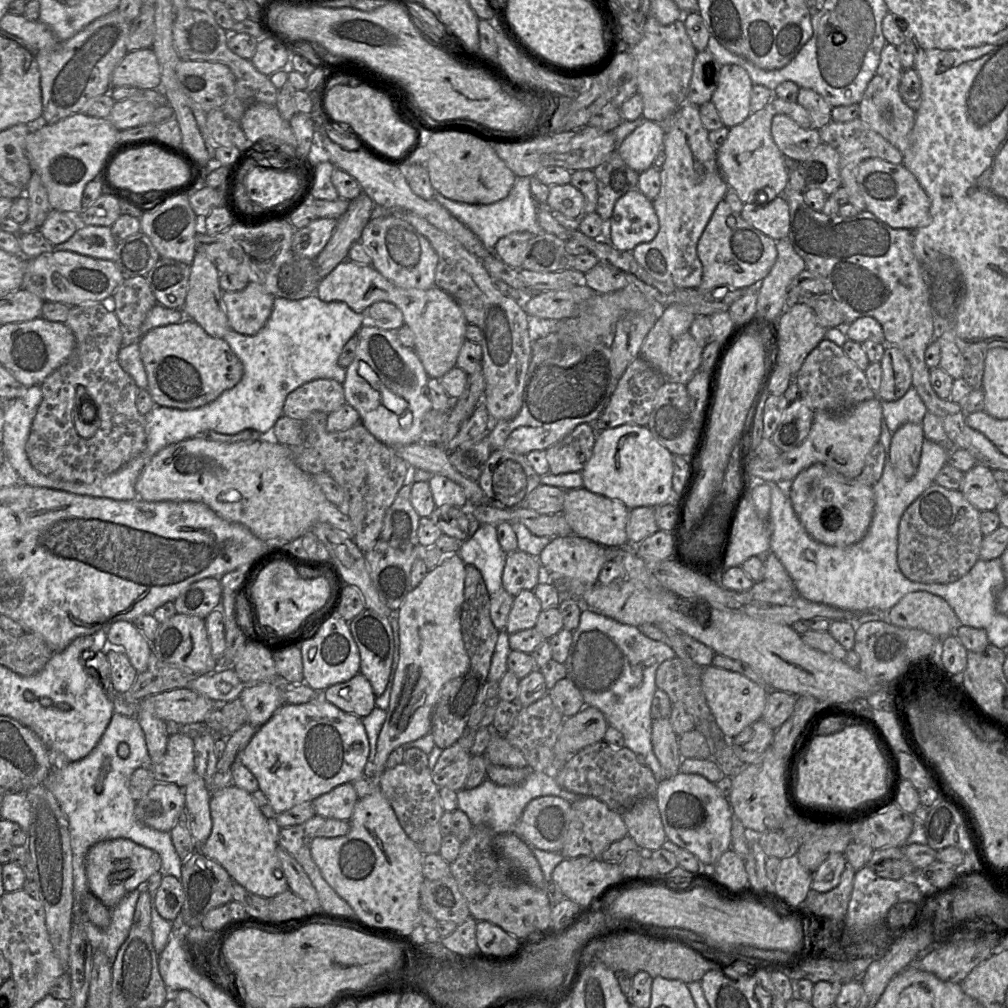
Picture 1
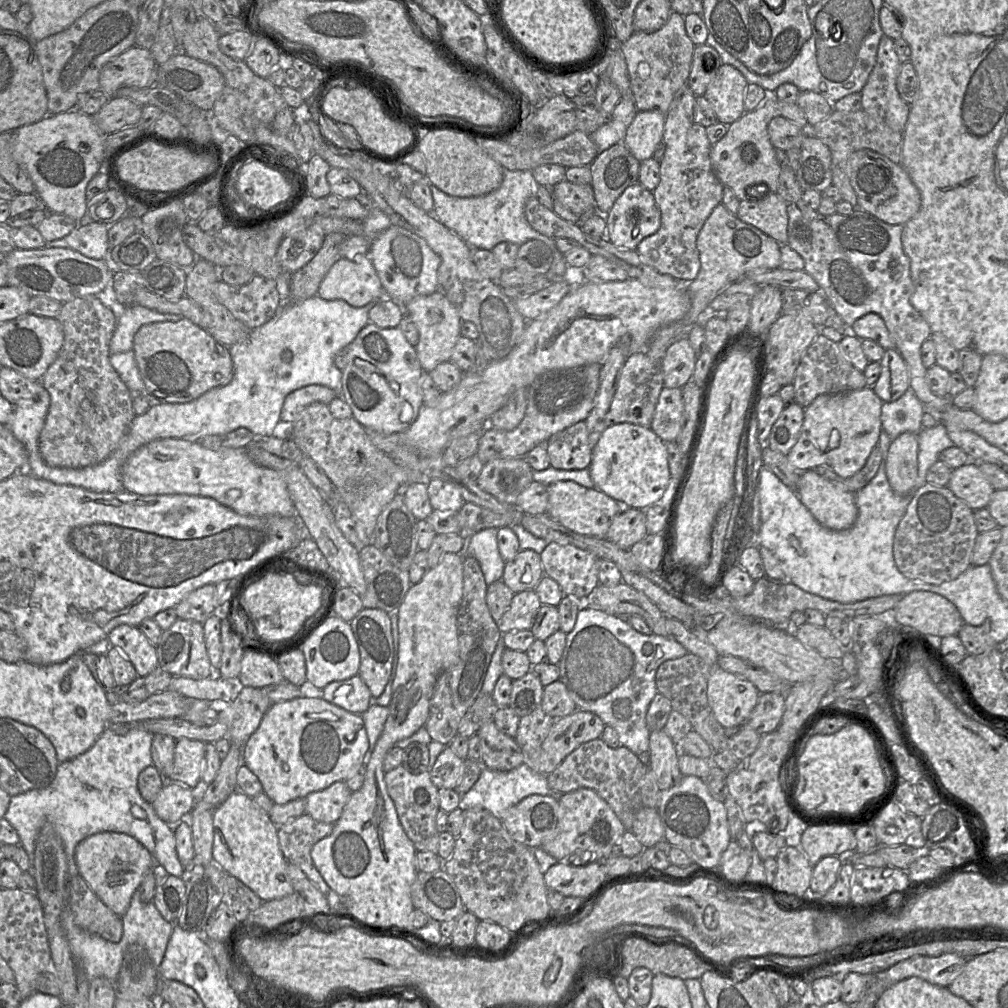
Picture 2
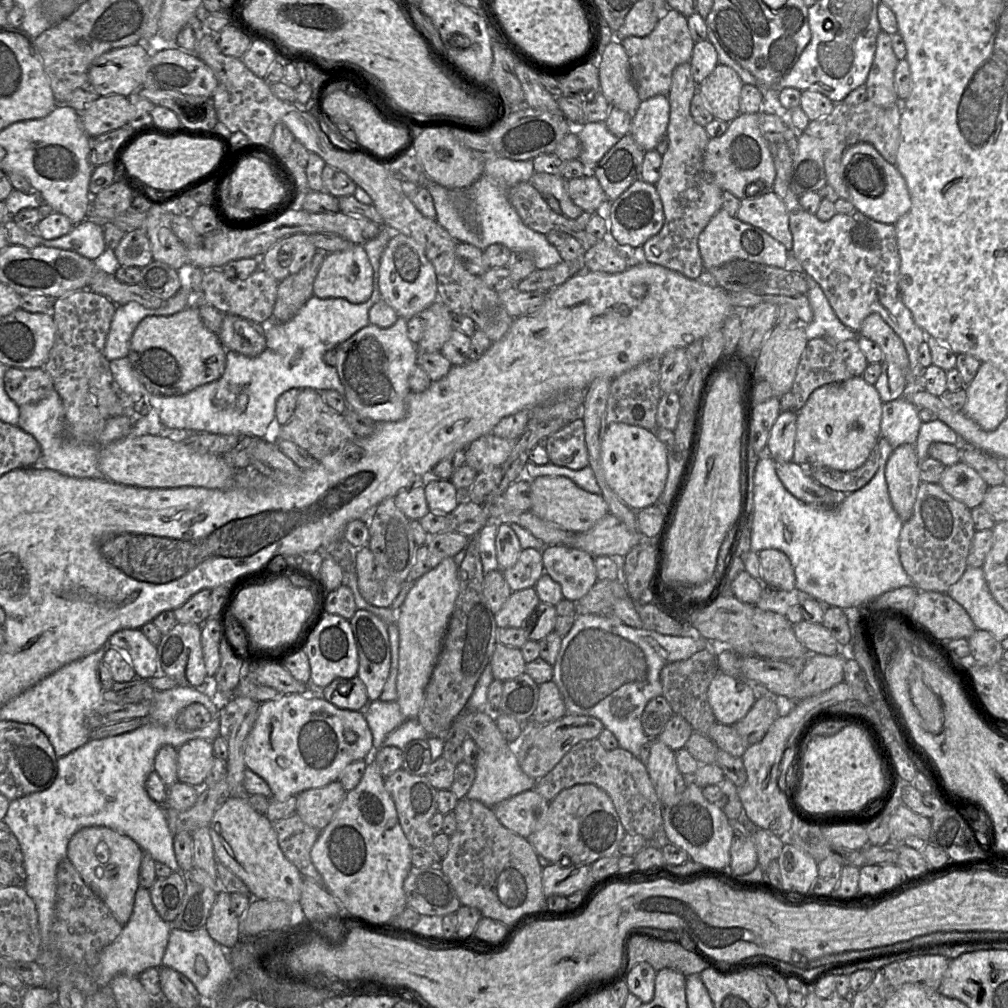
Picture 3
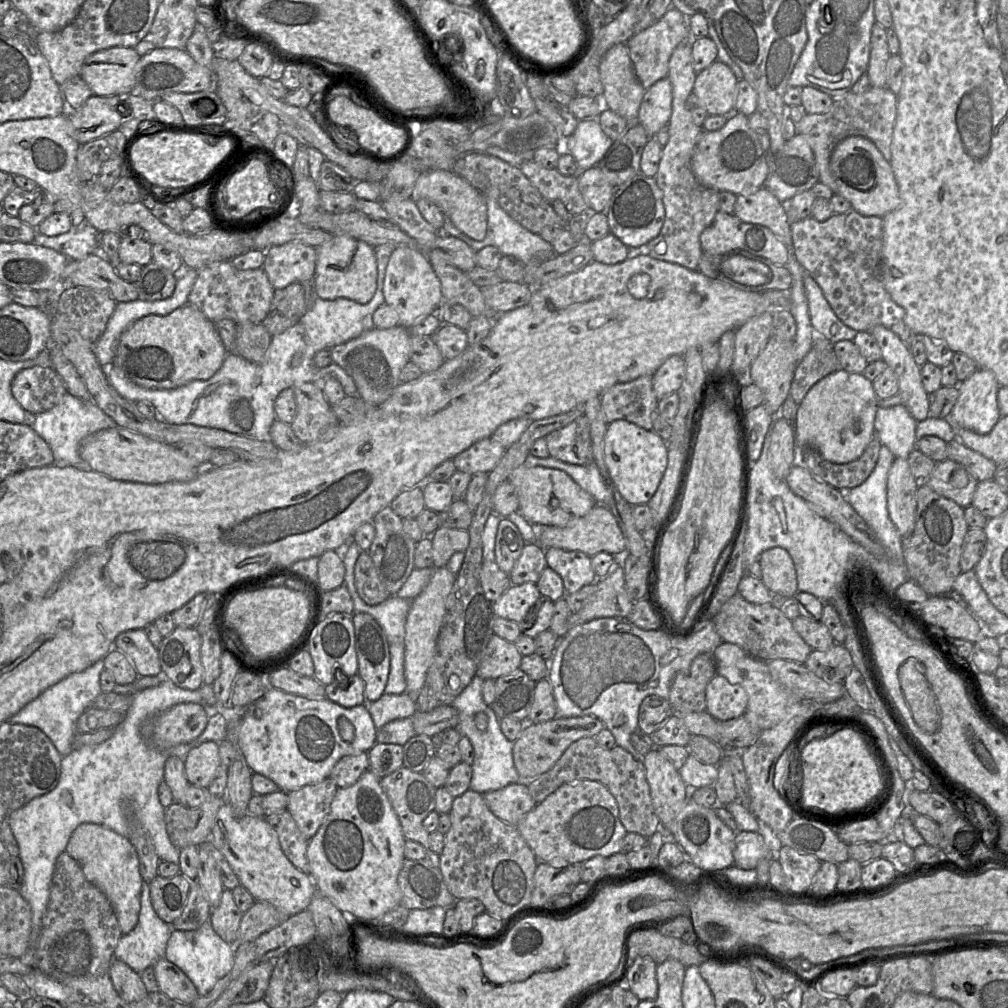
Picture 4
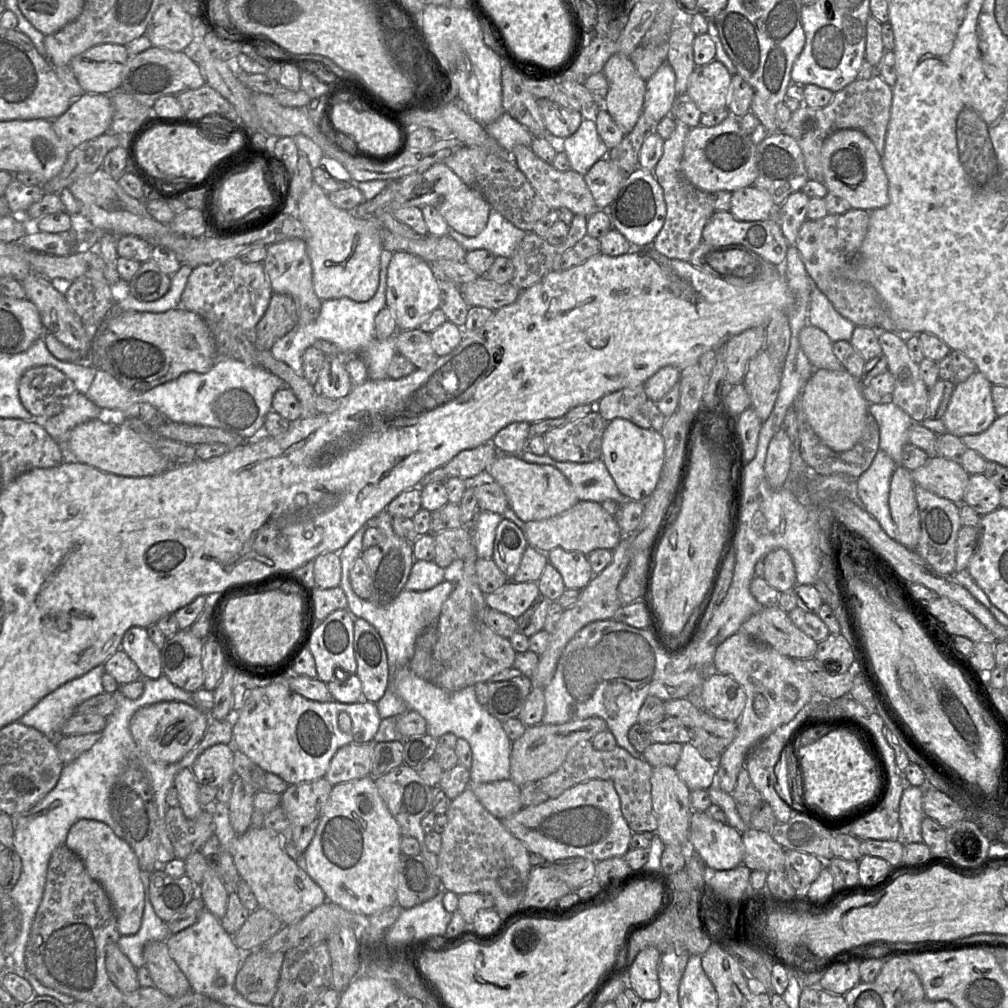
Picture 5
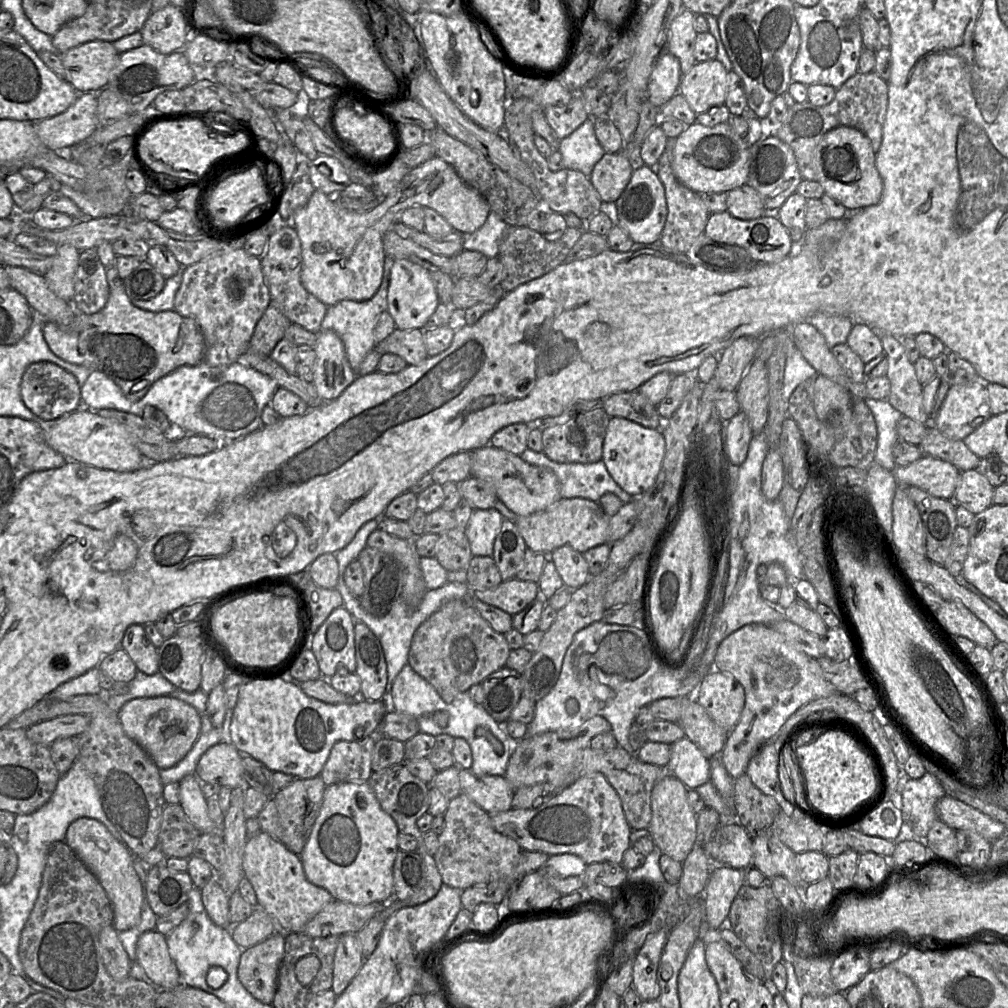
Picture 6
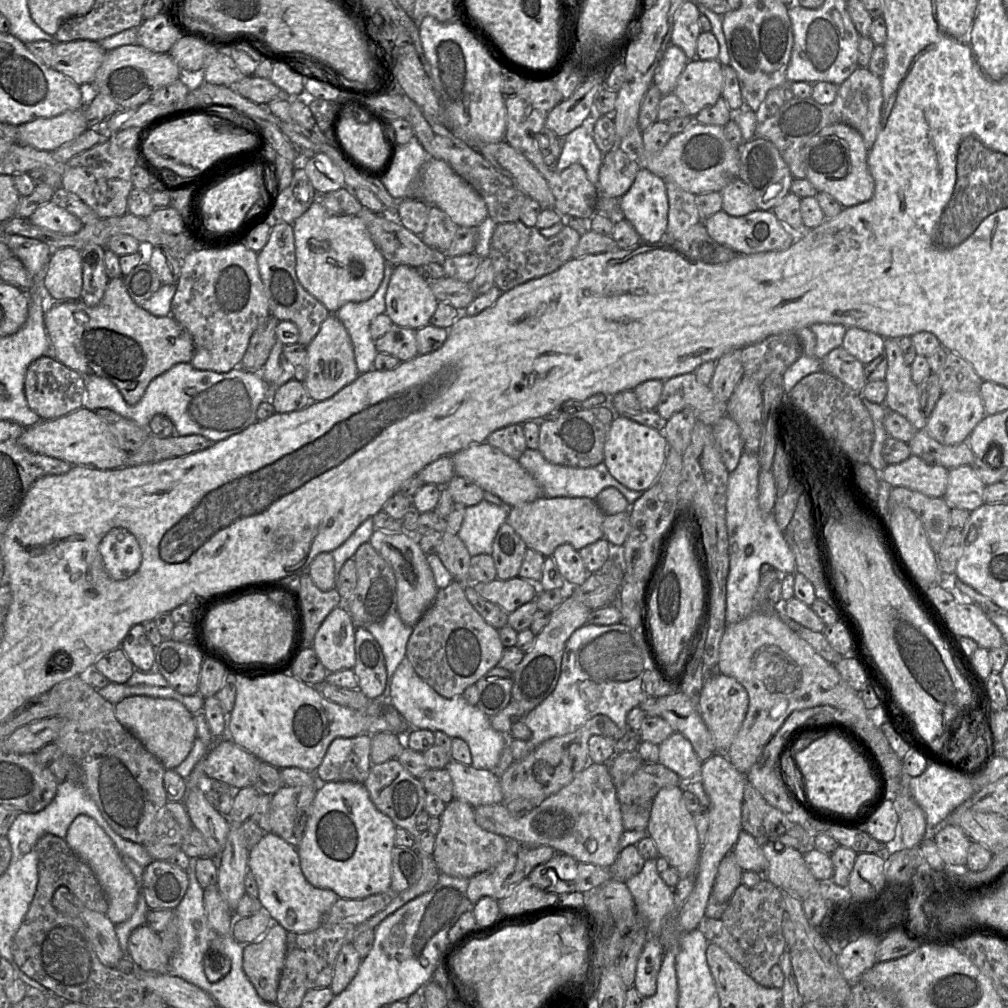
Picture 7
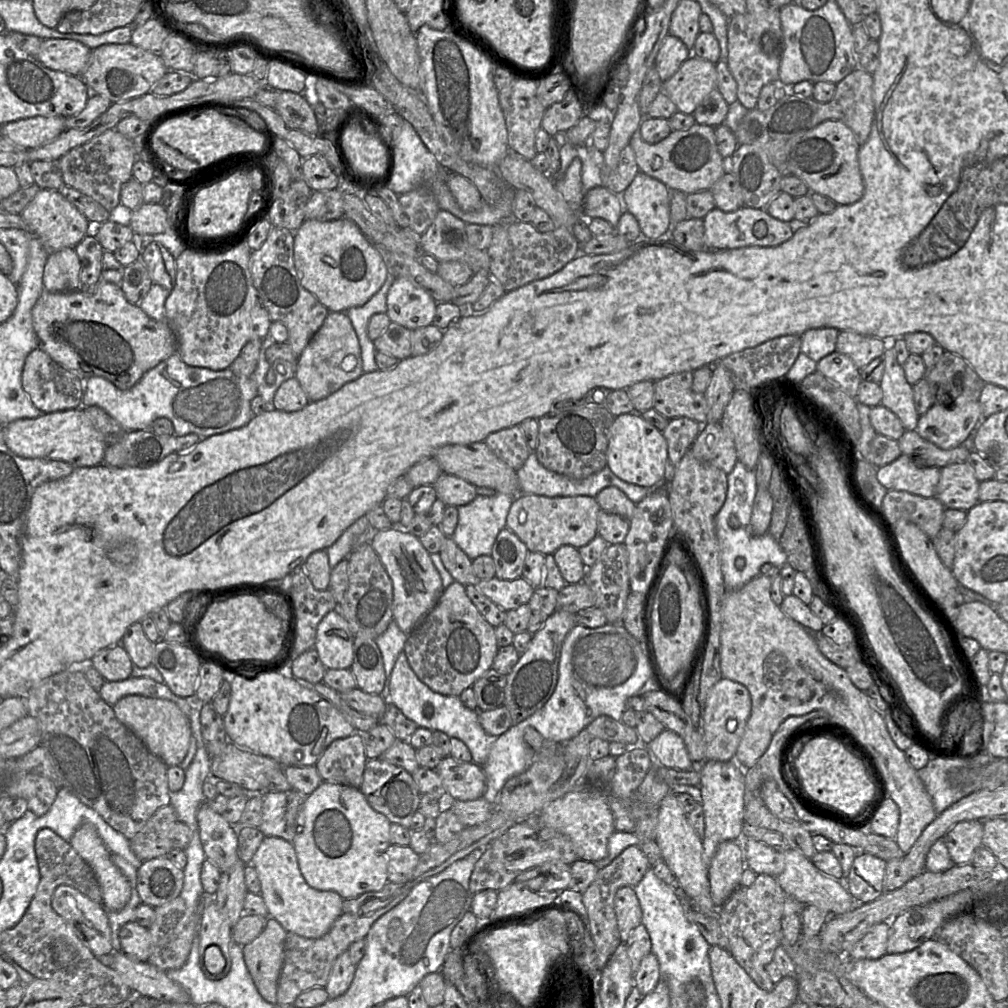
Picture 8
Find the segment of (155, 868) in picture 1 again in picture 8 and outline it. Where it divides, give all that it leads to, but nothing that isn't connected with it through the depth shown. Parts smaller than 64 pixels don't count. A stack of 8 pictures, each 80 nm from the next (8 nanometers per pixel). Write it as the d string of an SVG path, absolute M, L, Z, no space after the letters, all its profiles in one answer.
M83 823L69 843L93 870L101 888L104 908L110 912L123 909L130 900L131 887L119 868L111 861L111 853L95 826Z

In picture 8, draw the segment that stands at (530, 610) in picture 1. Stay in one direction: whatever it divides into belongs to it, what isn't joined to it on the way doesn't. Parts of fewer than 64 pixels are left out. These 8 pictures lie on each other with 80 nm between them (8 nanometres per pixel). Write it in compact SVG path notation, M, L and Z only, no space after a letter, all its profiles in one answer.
M493 577L489 580L479 580L475 586L504 611L528 604L535 590L535 587L523 577L514 580Z

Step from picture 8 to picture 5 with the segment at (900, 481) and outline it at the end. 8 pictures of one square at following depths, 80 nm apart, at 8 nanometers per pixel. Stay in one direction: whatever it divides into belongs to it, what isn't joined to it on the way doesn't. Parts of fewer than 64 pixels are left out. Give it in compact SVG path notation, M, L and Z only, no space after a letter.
M930 456L923 466L911 472L911 476L917 486L963 504L970 474L958 463L942 456Z

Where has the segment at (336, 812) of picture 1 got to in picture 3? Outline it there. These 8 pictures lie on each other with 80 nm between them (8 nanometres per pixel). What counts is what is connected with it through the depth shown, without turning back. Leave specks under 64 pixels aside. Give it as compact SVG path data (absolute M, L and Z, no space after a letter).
M339 781L296 795L296 814L308 826L322 831L343 802L347 791Z

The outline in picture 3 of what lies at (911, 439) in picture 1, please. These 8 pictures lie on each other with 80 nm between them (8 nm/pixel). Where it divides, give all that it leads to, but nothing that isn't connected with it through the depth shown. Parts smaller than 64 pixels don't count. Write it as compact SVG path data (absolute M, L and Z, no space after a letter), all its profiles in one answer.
M902 444L893 449L886 463L885 479L892 506L904 523L912 515L921 482L915 445Z

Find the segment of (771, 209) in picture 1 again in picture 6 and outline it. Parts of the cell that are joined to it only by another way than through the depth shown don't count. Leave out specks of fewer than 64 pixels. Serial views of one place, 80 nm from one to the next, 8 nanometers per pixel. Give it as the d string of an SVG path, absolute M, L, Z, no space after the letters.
M744 184L725 193L727 211L735 218L751 220L766 214L760 195L750 185Z

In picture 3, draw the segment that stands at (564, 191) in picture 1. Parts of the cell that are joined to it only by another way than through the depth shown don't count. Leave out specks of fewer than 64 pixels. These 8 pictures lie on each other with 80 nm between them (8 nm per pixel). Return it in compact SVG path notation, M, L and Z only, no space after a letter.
M592 172L580 178L569 179L567 190L573 202L584 211L603 211L608 204L606 194Z

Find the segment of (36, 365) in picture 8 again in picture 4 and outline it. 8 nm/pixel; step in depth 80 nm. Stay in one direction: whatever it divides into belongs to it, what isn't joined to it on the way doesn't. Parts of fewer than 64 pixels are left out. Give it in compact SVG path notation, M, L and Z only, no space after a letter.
M34 366L15 375L11 393L22 409L37 415L57 405L67 390L53 368Z

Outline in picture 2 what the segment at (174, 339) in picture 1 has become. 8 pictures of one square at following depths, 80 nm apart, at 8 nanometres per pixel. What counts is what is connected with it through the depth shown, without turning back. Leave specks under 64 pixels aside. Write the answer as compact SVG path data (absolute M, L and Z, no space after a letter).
M185 317L178 321L153 322L142 325L134 336L132 350L140 376L145 383L146 394L152 403L191 402L212 388L227 385L234 375L229 347L216 341L205 329Z

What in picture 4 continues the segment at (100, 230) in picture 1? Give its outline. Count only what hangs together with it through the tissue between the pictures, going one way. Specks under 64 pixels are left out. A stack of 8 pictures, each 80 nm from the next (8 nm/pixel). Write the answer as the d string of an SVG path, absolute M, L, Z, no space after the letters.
M87 221L57 236L36 233L32 244L52 248L73 260L81 260L93 254L99 246L100 232Z

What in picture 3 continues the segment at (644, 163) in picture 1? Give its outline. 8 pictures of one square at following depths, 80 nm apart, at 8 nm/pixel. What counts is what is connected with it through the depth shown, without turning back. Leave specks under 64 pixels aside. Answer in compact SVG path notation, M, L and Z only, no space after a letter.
M656 95L641 101L632 115L630 134L646 152L656 149L658 142L666 135L670 104L667 95Z

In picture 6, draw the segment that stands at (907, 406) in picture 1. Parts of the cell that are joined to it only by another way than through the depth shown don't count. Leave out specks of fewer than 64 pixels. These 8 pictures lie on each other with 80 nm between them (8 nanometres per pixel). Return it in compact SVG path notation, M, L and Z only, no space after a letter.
M866 398L864 401L873 413L877 426L877 447L874 461L885 469L892 471L896 467L892 449L897 439L899 439L897 422L905 415L895 409L888 399Z

